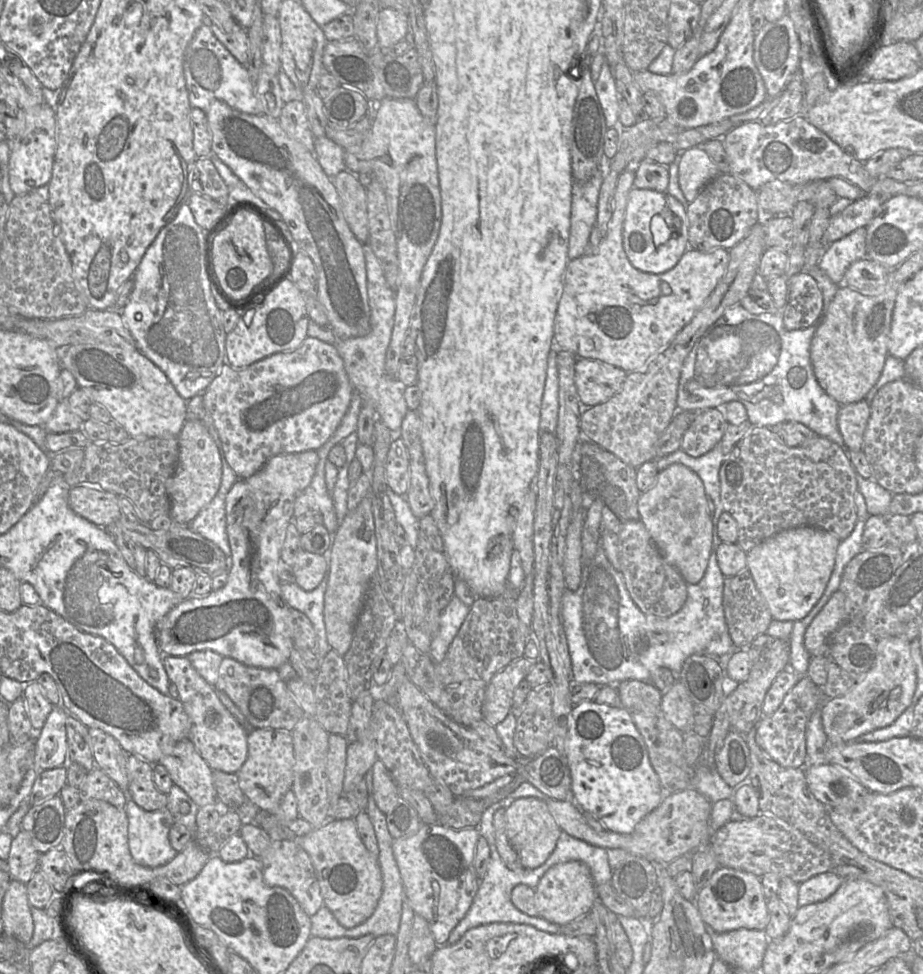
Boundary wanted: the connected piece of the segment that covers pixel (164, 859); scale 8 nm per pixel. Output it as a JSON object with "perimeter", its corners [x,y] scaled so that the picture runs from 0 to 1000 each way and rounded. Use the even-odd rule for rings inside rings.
{"perimeter":[[[139,819],[134,832],[139,841],[140,874],[148,887],[168,891],[181,887],[192,878],[183,862],[183,853],[190,843],[182,831],[158,833]]]}

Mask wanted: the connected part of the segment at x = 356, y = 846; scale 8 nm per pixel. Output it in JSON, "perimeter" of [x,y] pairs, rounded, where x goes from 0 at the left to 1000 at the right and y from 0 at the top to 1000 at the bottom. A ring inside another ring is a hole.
{"perimeter":[[[363,841],[316,861],[335,877],[343,896],[350,927],[366,947],[374,953],[382,953],[397,946],[408,931],[415,903],[410,881],[395,870],[385,842]]]}

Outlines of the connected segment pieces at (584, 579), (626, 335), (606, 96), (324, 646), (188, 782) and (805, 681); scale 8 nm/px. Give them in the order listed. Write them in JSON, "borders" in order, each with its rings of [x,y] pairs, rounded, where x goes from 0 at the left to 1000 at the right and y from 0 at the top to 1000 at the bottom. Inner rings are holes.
{"borders":[[[[776,542],[776,544],[772,544],[770,569],[762,593],[755,600],[744,600],[744,614],[741,621],[735,628],[725,633],[713,633],[710,631],[699,630],[690,623],[678,604],[674,588],[664,582],[662,577],[659,575],[654,564],[649,561],[645,571],[639,575],[633,576],[631,579],[629,598],[627,604],[624,607],[619,607],[614,604],[609,613],[608,629],[619,672],[621,700],[624,702],[645,701],[650,704],[654,704],[668,703],[678,698],[703,699],[707,689],[714,685],[724,686],[730,693],[735,693],[739,687],[741,679],[750,671],[764,671],[770,675],[779,675],[779,677],[787,677],[791,674],[798,665],[795,663],[790,652],[782,620],[785,591],[782,589],[777,576],[777,564],[781,557],[782,555],[778,549],[778,542]]],[[[678,174],[671,179],[663,223],[647,258],[616,267],[599,335],[602,356],[620,361],[625,368],[651,371],[679,383],[696,380],[705,368],[726,354],[763,313],[784,283],[791,267],[790,257],[783,255],[770,259],[744,256],[733,272],[720,280],[700,280],[686,274],[675,255],[675,229],[680,201],[688,192],[687,183],[686,174]]],[[[655,64],[644,85],[645,94],[651,108],[658,131],[666,131],[671,126],[671,109],[675,103],[667,90],[666,81],[660,67]]],[[[358,563],[350,571],[353,575],[354,583],[348,599],[342,605],[333,608],[320,599],[303,601],[306,612],[311,621],[330,630],[338,640],[342,650],[342,672],[346,677],[346,685],[359,666],[354,659],[350,632],[351,611],[358,585]]],[[[206,759],[192,762],[176,776],[172,784],[181,790],[187,804],[199,811],[216,829],[236,823],[230,790]]],[[[867,694],[865,700],[853,711],[853,714],[850,715],[849,719],[847,720],[846,724],[842,728],[842,730],[839,731],[836,734],[826,735],[826,737],[820,742],[820,744],[818,746],[818,758],[819,758],[820,764],[823,766],[823,768],[826,770],[828,770],[833,775],[833,777],[836,780],[839,780],[841,783],[843,783],[844,785],[846,785],[848,787],[852,787],[852,789],[869,789],[869,787],[873,787],[873,776],[874,776],[874,770],[873,770],[873,746],[874,746],[874,742],[875,742],[879,734],[881,733],[881,731],[886,726],[889,726],[891,722],[895,718],[901,718],[901,717],[894,717],[892,711],[891,711],[891,707],[888,705],[886,705],[875,694]]]]}

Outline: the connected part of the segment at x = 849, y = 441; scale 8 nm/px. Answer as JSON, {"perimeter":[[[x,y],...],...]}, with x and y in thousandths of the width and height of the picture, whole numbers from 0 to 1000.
{"perimeter":[[[937,410],[910,416],[907,435],[918,462],[931,463],[943,427],[943,417]]]}

